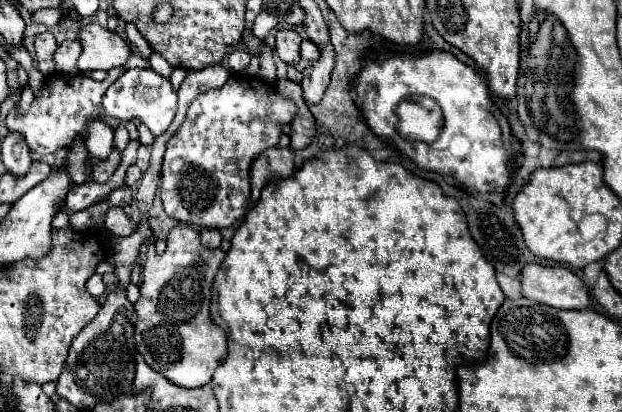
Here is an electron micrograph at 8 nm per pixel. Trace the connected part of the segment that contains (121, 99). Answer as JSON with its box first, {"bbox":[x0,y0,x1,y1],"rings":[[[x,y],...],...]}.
{"bbox":[103,68,177,138],"rings":[[[131,68],[131,70],[125,70],[125,74],[119,80],[115,80],[113,86],[109,86],[109,90],[103,96],[103,108],[111,118],[117,118],[123,122],[135,120],[135,118],[141,120],[157,138],[173,122],[173,116],[177,112],[177,94],[173,94],[171,82],[155,74],[151,68]]]}

